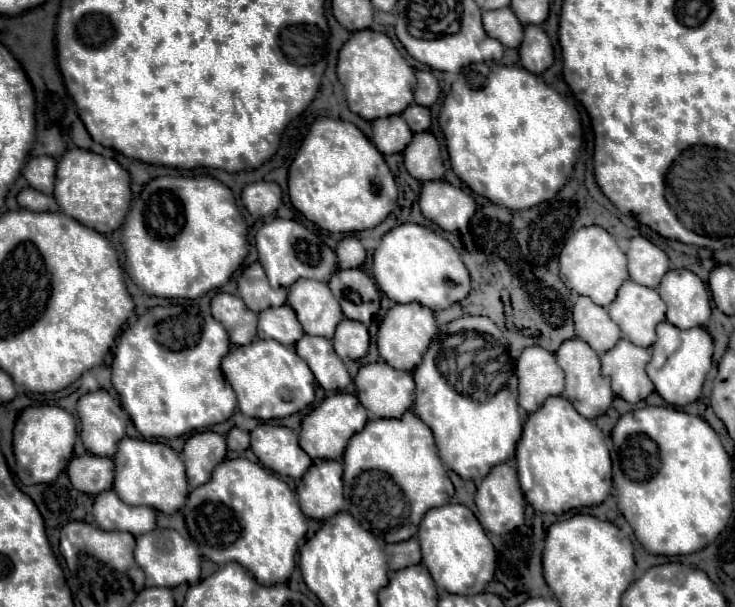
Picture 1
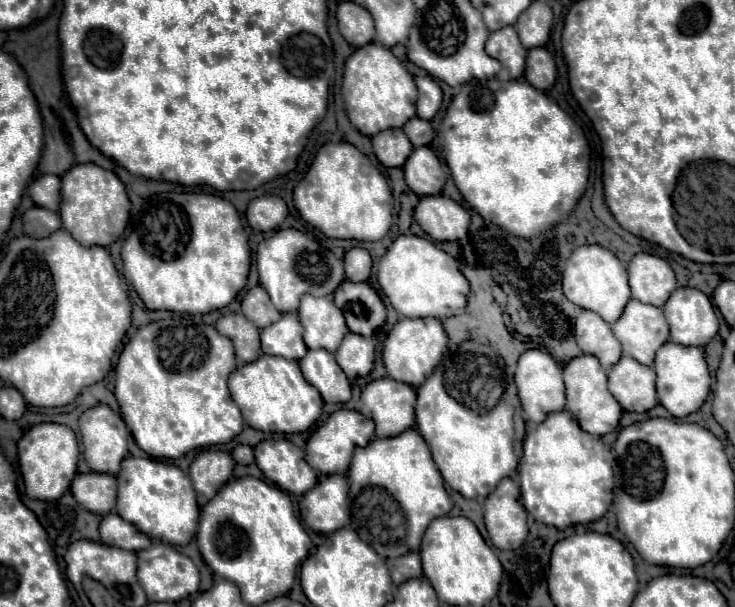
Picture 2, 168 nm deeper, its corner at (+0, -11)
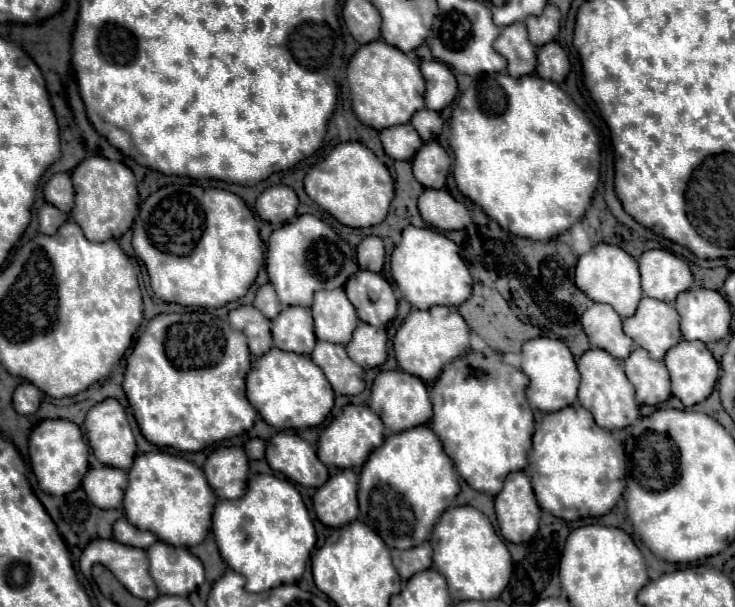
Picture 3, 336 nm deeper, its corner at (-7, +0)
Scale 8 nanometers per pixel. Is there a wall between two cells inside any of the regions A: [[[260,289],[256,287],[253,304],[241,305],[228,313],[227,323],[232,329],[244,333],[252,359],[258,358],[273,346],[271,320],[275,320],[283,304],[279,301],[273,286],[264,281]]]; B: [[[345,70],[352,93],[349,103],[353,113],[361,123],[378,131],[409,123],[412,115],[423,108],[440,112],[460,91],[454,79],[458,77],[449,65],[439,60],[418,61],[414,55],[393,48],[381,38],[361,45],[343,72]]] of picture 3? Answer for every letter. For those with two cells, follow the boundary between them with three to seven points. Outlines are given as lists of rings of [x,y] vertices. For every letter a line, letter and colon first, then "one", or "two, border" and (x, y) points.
A: two, border (252, 306), (255, 306), (270, 320)
B: two, border (420, 61), (419, 68), (424, 79), (425, 107)

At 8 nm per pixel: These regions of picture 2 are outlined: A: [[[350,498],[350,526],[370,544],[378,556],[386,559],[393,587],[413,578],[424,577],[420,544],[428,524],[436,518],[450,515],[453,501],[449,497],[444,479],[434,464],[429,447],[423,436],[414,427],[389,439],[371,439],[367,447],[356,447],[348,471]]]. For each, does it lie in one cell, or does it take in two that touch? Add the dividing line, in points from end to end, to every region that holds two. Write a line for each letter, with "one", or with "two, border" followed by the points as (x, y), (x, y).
A: two, border (419, 551), (408, 551), (403, 555), (386, 559)

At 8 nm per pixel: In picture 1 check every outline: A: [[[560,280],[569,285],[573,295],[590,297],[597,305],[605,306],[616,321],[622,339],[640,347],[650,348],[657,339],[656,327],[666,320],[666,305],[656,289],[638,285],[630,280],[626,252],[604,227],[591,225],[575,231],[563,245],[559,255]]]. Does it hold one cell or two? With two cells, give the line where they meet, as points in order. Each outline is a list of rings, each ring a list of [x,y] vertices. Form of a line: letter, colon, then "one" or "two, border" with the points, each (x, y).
A: two, border (629, 280), (625, 280), (618, 287), (616, 295), (606, 308)

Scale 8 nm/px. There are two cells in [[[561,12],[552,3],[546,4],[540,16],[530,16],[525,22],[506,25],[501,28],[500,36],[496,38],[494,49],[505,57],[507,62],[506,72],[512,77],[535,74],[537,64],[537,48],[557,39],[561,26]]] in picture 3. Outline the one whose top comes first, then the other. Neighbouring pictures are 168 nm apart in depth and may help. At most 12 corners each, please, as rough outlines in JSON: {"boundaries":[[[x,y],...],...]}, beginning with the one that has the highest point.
{"boundaries":[[[556,5],[525,20],[537,48],[557,39],[561,26]],[[525,22],[506,25],[494,49],[512,77],[535,74]]]}

